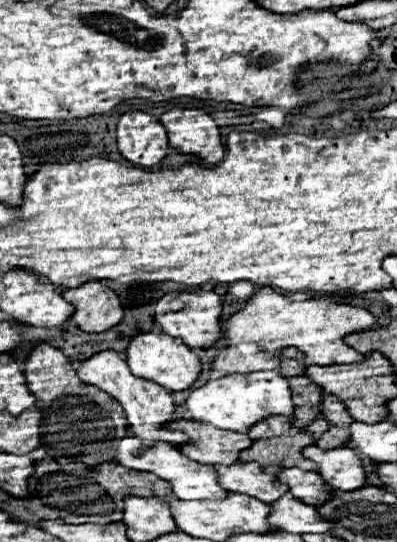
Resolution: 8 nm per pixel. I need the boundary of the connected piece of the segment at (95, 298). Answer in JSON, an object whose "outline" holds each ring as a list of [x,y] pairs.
{"outline":[[[88,280],[74,288],[74,308],[72,320],[84,332],[106,332],[122,320],[118,296],[98,280]]]}

